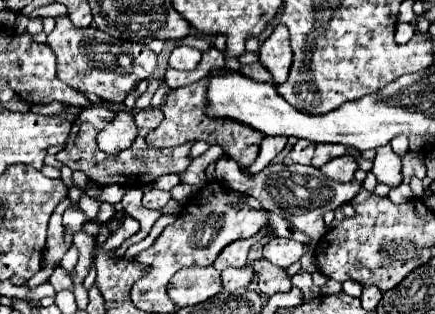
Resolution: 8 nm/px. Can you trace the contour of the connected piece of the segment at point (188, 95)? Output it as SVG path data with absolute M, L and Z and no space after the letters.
M206 77L202 81L196 81L192 85L186 85L186 87L172 89L168 93L164 105L162 105L164 119L162 119L158 129L148 133L146 143L150 147L164 149L164 147L184 145L188 141L206 141L210 145L220 145L224 149L224 155L234 159L240 167L248 167L256 161L264 135L246 127L246 125L242 125L242 123L234 123L234 121L226 121L226 119L210 119L204 113L204 109L206 109L206 83L208 81L210 81L210 77Z

